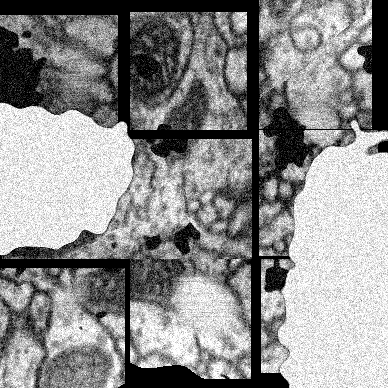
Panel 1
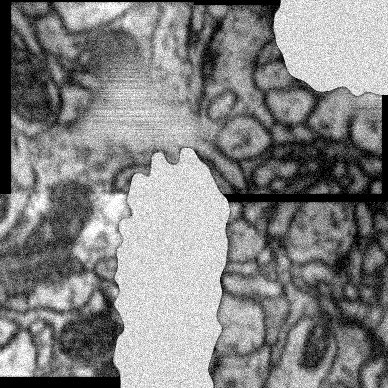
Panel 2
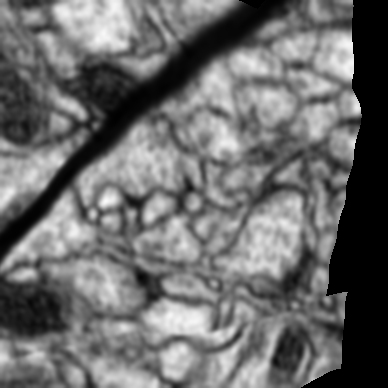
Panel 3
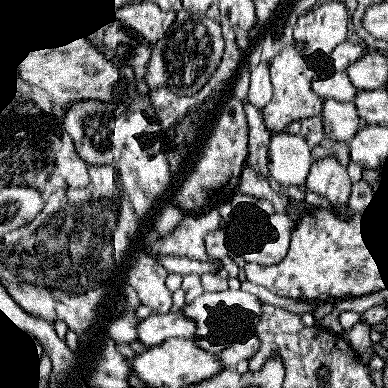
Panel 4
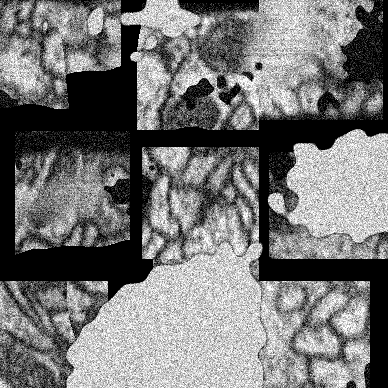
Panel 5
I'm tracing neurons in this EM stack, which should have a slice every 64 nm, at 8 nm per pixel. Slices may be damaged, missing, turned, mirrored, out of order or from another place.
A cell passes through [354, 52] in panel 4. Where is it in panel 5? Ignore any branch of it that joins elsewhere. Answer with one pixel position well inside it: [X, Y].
[335, 301]

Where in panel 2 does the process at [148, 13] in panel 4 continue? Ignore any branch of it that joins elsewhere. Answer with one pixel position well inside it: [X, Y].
[50, 29]

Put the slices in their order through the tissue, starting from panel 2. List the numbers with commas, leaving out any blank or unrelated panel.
2, 3, 5, 1, 4

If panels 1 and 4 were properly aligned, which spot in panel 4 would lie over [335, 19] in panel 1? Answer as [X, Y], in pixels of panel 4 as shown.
[324, 26]

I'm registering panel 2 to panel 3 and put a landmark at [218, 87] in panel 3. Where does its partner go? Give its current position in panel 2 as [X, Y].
[252, 97]

